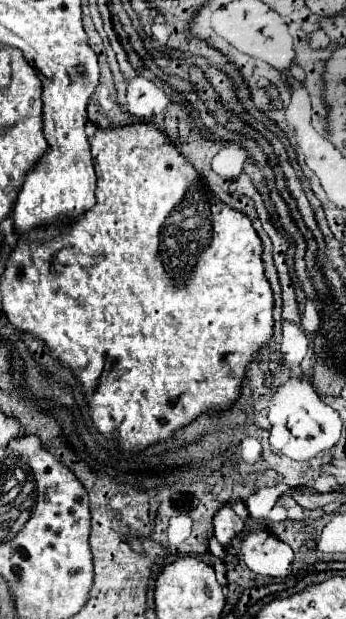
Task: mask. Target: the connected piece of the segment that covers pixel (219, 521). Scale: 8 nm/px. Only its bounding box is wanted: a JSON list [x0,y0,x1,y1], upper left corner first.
[214,507,244,547]

